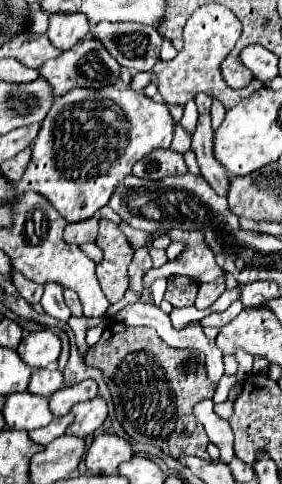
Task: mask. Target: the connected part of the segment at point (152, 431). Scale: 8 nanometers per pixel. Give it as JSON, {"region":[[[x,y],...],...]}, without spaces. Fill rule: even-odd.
{"region":[[[110,322],[98,344],[88,350],[84,362],[104,374],[112,392],[116,418],[130,440],[156,446],[176,460],[184,456],[210,460],[206,454],[208,436],[192,410],[196,402],[214,396],[216,384],[206,374],[204,356],[194,354],[196,350],[170,348],[158,338],[154,328],[132,328],[122,322]]]}

